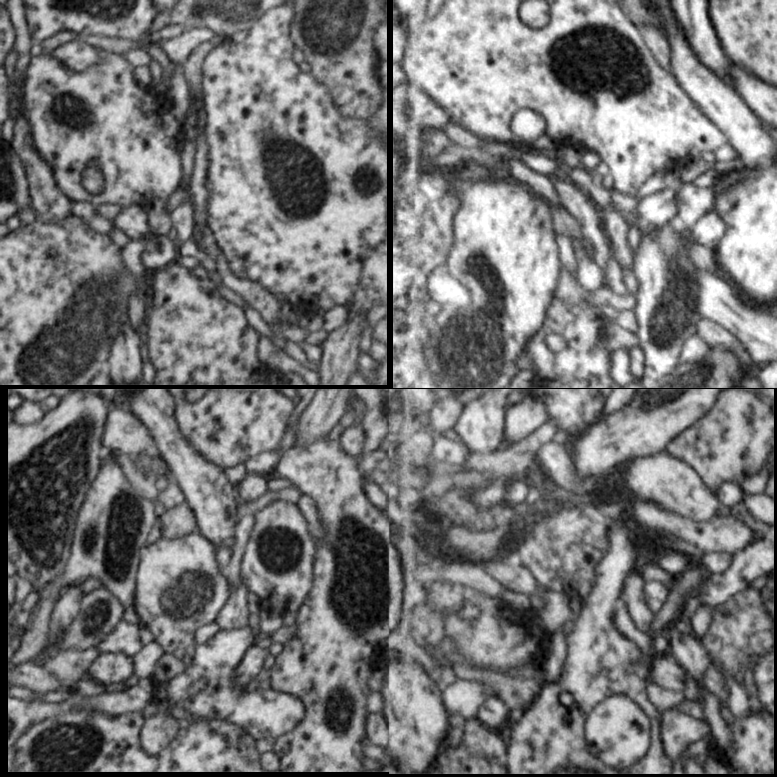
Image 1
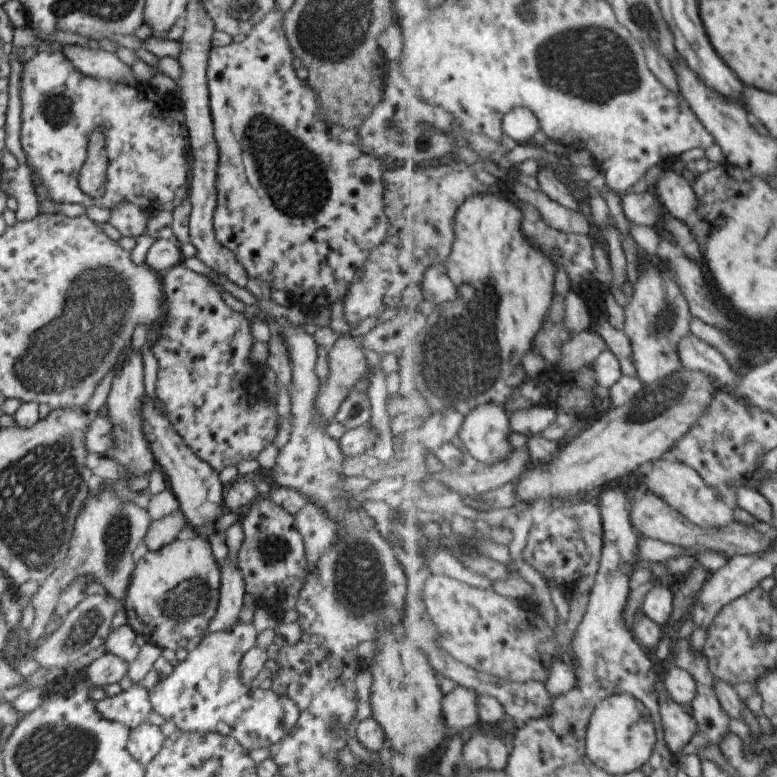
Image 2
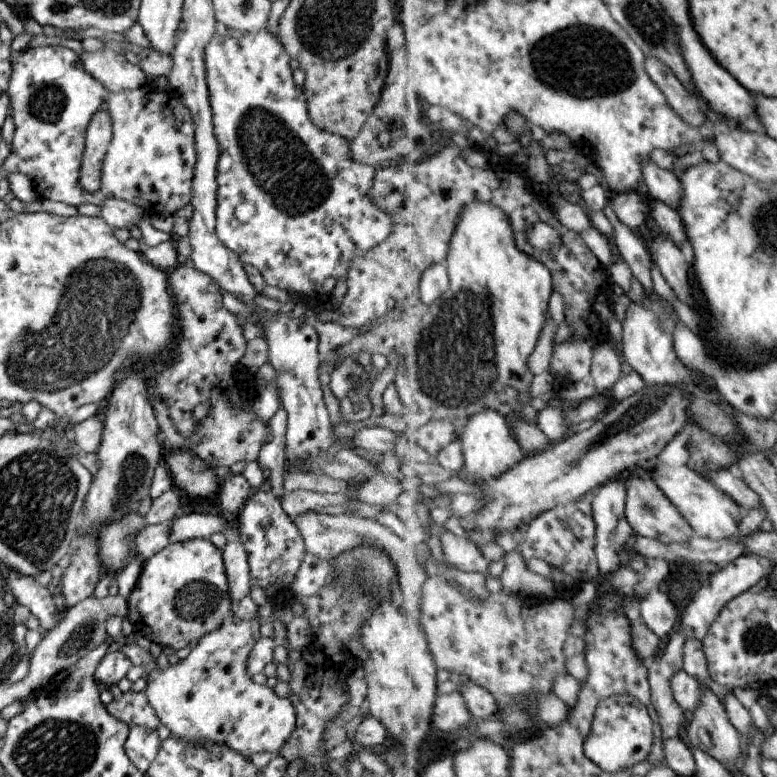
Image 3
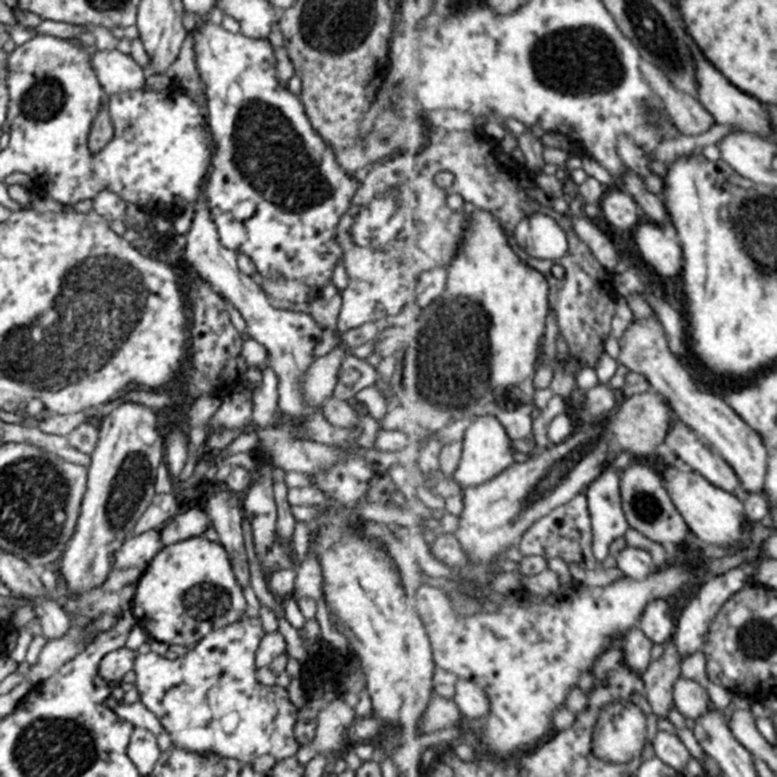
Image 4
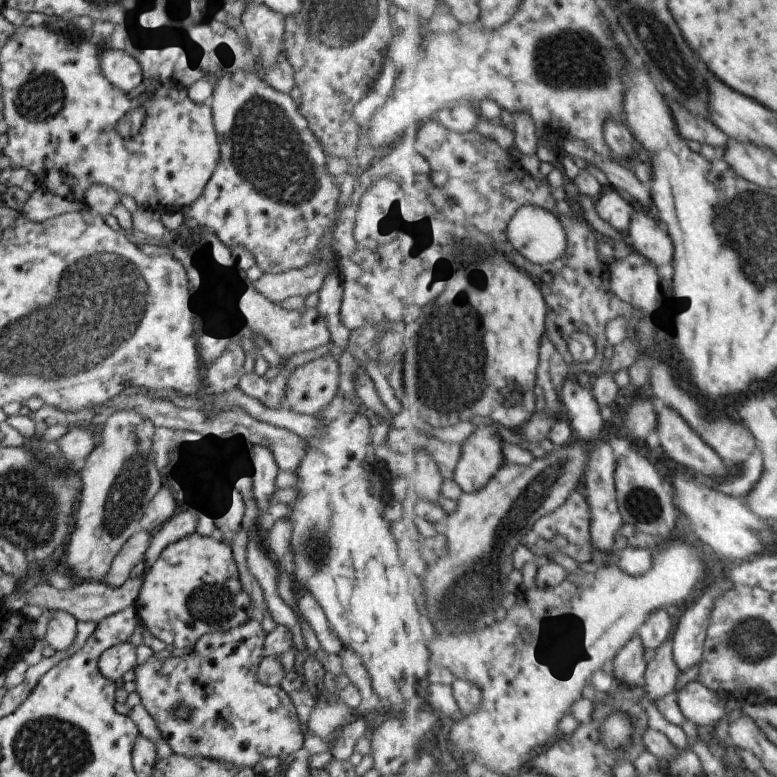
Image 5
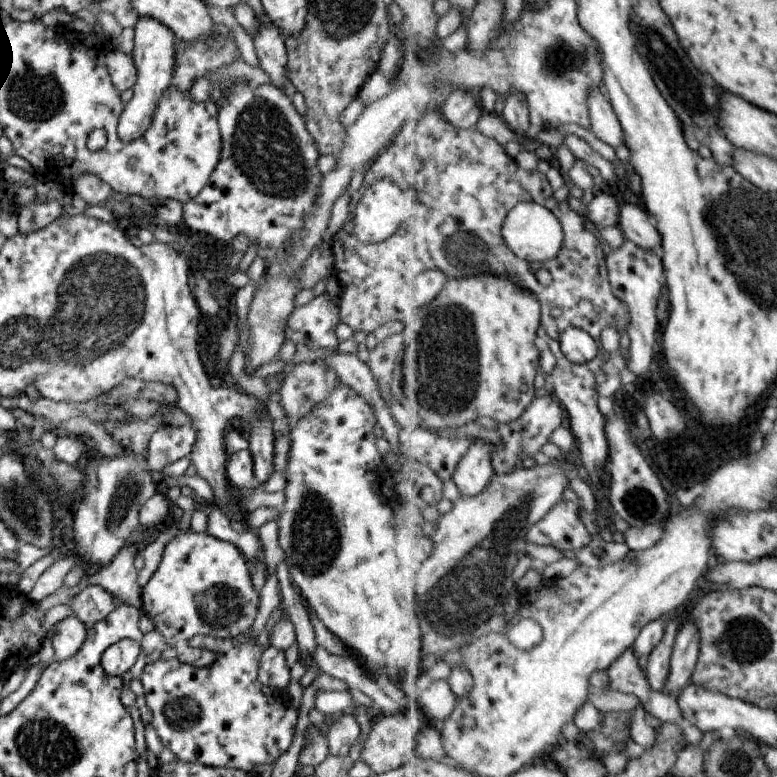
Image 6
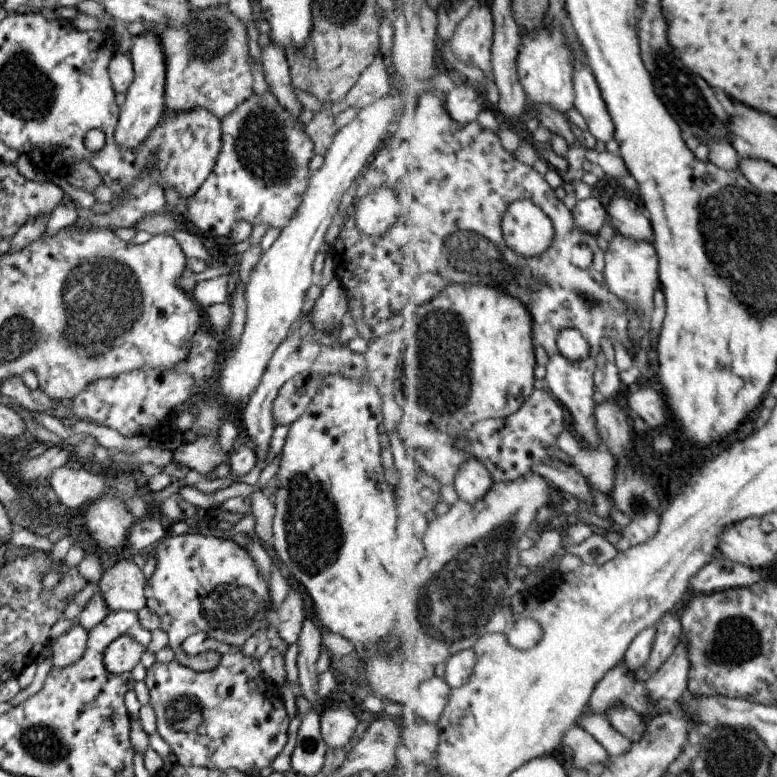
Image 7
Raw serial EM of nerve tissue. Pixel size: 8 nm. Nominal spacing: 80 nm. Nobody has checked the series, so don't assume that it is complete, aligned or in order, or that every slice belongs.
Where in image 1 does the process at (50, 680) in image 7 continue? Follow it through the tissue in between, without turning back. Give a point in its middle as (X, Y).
(89, 762)

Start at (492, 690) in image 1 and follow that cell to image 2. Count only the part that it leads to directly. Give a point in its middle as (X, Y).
(461, 706)

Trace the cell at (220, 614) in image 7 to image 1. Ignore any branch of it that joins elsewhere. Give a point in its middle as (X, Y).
(178, 588)

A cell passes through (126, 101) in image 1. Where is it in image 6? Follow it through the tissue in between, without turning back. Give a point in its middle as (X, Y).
(52, 89)

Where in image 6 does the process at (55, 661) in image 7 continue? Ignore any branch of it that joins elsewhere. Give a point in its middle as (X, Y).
(69, 635)

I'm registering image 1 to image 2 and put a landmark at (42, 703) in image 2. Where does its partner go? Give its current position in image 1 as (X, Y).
(50, 698)

